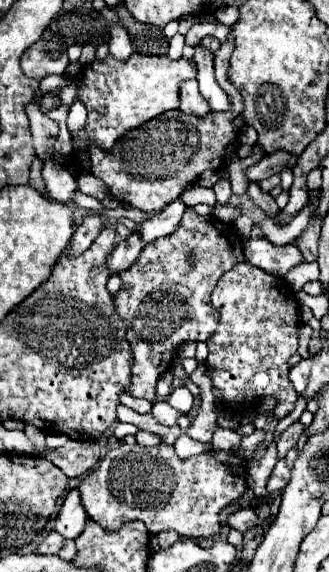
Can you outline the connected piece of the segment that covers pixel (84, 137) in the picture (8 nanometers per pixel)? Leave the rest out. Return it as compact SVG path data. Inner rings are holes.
M132 53L126 61L118 61L112 55L108 55L104 61L92 61L86 65L76 99L84 103L88 111L86 127L72 133L72 145L74 145L74 159L80 163L80 151L88 155L88 147L94 143L96 147L110 151L116 143L116 139L124 137L130 129L140 127L142 123L154 119L156 115L178 109L178 87L186 79L196 79L196 65L190 59L176 59L160 57L160 55L140 55Z

